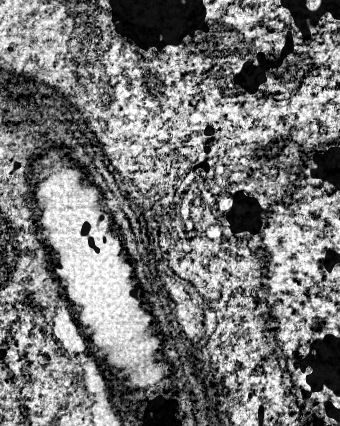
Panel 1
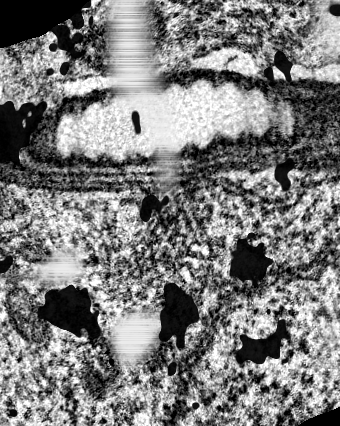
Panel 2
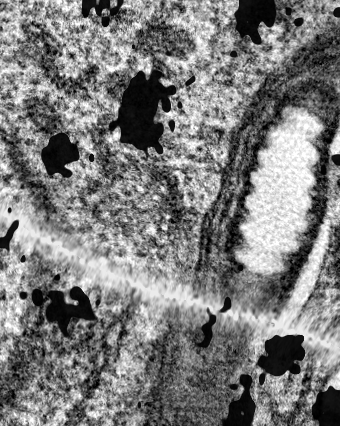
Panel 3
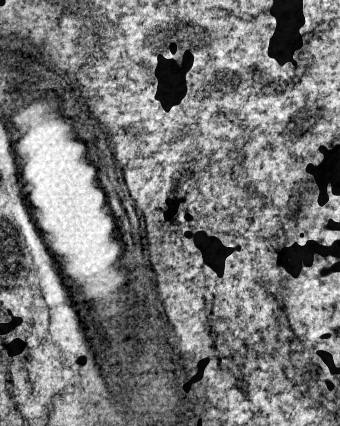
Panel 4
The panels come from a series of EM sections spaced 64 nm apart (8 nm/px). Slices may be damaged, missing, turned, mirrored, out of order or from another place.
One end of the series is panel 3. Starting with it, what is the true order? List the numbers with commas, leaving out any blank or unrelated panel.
3, 4, 2, 1

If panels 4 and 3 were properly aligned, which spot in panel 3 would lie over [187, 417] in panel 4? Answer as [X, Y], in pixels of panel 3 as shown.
[149, 411]

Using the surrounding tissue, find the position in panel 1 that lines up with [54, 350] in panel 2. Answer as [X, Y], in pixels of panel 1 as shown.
[245, 47]

